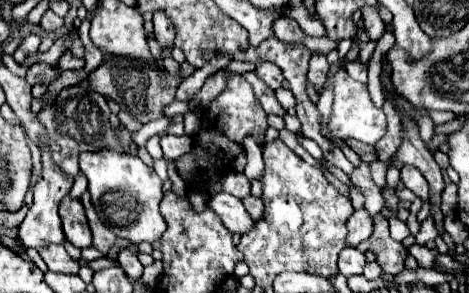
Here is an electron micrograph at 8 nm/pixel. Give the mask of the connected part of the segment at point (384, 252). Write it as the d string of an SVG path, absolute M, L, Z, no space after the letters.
M380 214L374 216L374 232L372 236L358 246L362 252L374 252L376 262L382 266L386 274L398 274L404 270L404 258L408 256L408 250L402 246L402 242L396 242L388 234L388 220Z

